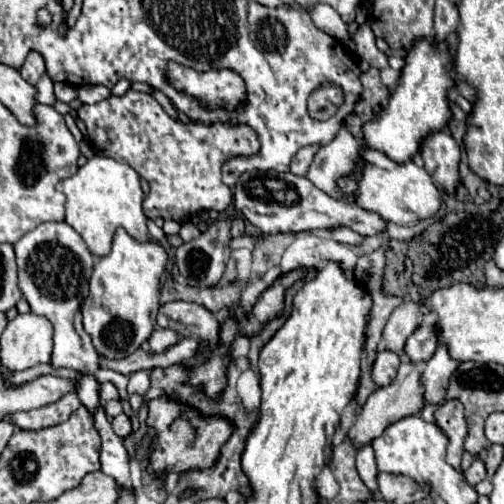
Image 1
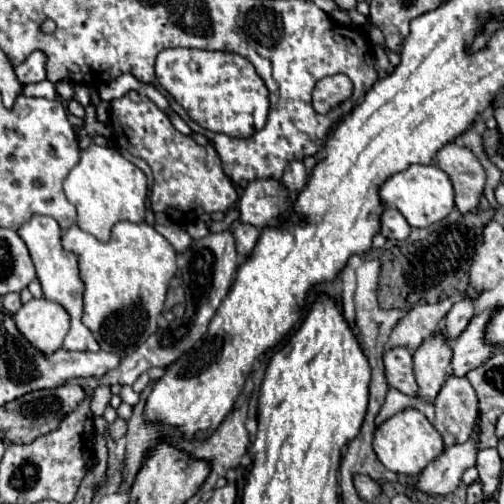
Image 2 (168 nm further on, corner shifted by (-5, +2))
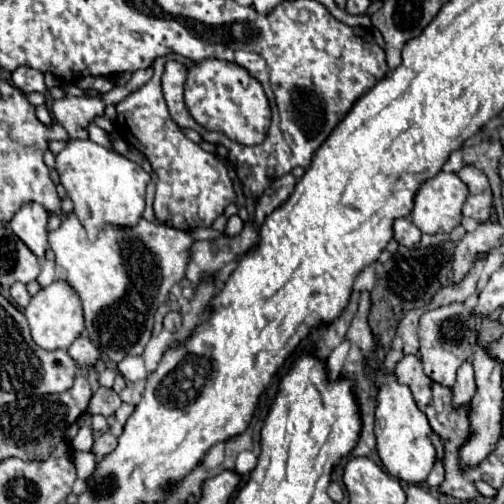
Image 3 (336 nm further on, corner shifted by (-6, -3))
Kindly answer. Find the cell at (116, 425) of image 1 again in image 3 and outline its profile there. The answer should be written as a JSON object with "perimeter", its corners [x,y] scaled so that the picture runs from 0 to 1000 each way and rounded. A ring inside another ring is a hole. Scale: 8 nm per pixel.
{"perimeter":[[[210,857],[210,861],[198,861],[198,865],[187,873],[187,885],[183,885],[179,897],[190,901],[190,905],[210,905],[210,901],[218,901],[226,889],[230,889],[230,865],[218,861],[218,857]]]}

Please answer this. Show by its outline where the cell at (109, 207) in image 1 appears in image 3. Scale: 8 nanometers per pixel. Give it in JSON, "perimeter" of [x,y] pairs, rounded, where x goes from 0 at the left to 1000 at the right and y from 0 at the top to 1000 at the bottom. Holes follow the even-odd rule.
{"perimeter":[[[135,274],[131,290],[111,306],[111,341],[139,397],[147,401],[147,421],[171,452],[175,472],[190,472],[210,444],[266,448],[282,433],[298,345],[242,306],[206,294],[179,274]]]}

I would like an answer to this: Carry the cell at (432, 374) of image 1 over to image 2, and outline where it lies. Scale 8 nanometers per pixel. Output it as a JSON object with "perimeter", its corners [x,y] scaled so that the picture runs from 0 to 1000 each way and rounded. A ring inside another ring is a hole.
{"perimeter":[[[986,609],[958,617],[954,625],[938,629],[927,645],[927,653],[895,681],[895,744],[919,748],[927,736],[958,724],[970,704],[978,700],[978,688],[970,688],[958,673],[958,653],[974,625],[986,617]]]}

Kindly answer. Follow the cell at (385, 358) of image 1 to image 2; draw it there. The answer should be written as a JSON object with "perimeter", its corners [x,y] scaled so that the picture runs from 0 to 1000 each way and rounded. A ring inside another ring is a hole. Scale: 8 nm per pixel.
{"perimeter":[[[784,688],[764,696],[760,720],[772,768],[819,788],[827,780],[827,760],[819,748],[819,700],[812,692]]]}

